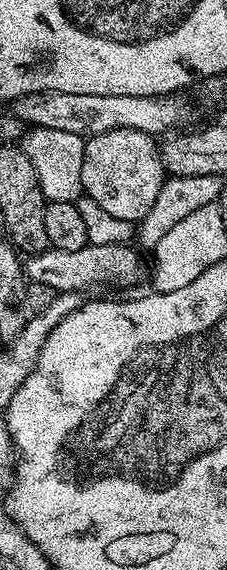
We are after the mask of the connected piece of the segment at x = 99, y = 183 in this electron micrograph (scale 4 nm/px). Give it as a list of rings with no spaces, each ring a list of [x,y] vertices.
[[[118,128],[87,138],[82,163],[83,194],[94,199],[109,215],[138,223],[157,202],[158,192],[168,175],[159,146],[153,134],[133,128]]]

